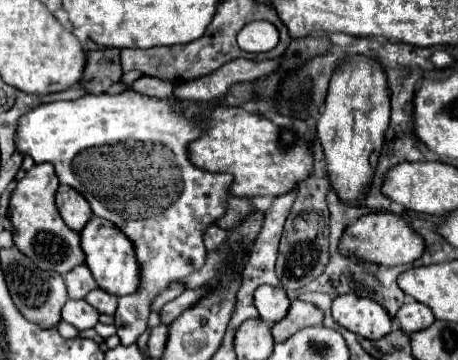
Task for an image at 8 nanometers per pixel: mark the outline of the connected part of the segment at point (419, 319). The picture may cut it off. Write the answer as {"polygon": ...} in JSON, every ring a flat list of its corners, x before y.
{"polygon":[[409,301,409,303,405,303,405,305,399,309,397,319,401,321,401,327,403,327,405,331,409,331,409,333,421,331,421,329,429,327,429,325,435,321,431,309,425,307,425,305,421,305,419,301]]}

